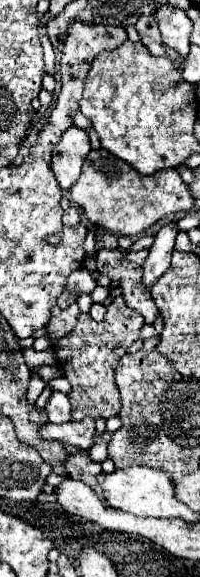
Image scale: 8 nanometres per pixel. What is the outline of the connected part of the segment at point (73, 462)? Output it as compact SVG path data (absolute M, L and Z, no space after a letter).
M77 451L77 453L69 453L67 459L65 459L65 469L67 469L67 475L71 479L79 479L79 481L85 481L89 487L93 487L99 497L101 497L101 491L99 491L99 485L97 485L97 473L101 473L101 463L93 461L89 451Z

